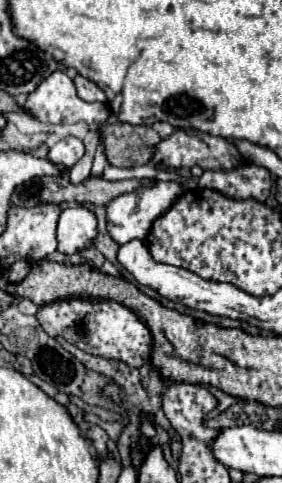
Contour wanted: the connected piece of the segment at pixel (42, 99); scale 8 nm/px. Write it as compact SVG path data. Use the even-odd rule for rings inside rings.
M54 72L50 74L26 100L24 108L40 122L48 124L76 124L76 122L86 122L86 124L104 124L110 118L110 108L108 104L100 102L84 102L78 98L74 82L64 74L64 72Z

